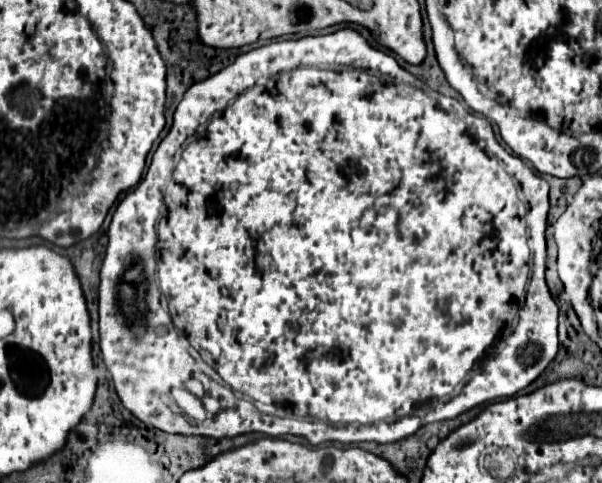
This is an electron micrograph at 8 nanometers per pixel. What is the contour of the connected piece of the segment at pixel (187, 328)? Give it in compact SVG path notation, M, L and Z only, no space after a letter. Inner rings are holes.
M354 28L336 30L336 32L324 34L324 36L304 36L304 38L278 40L278 42L254 48L254 50L250 50L246 54L240 54L230 66L226 66L218 74L190 86L186 90L182 102L178 104L176 112L174 112L174 124L172 124L168 136L160 142L160 146L156 148L154 156L152 156L152 164L150 164L146 176L118 204L118 208L114 212L114 218L112 218L112 224L110 224L110 230L108 230L108 248L106 248L106 258L104 258L104 264L102 264L102 270L100 270L100 300L98 300L98 306L100 306L100 348L102 348L102 358L106 362L106 368L112 374L112 380L114 380L114 386L116 386L116 392L118 392L122 404L136 418L140 418L144 424L160 428L160 430L170 432L170 434L186 434L186 436L188 434L200 434L200 436L212 436L212 438L224 438L224 436L232 438L232 436L238 436L238 434L244 434L244 432L262 432L262 434L274 436L274 438L284 436L284 434L294 434L294 436L308 438L308 442L314 444L314 446L322 444L322 442L342 442L342 444L370 442L370 440L374 440L374 442L396 442L398 438L406 438L406 436L414 434L424 424L456 418L456 416L460 416L460 414L464 414L464 412L468 412L468 410L472 410L476 406L482 406L482 404L486 404L490 400L496 400L496 398L510 398L516 392L520 392L522 388L526 388L530 382L534 382L544 372L544 368L554 360L554 356L558 352L558 332L556 332L558 306L556 306L556 302L554 302L554 298L552 298L552 294L550 294L550 290L546 286L546 280L544 280L544 268L546 268L544 266L546 264L544 230L546 230L546 214L548 214L548 200L546 198L548 198L550 186L548 186L548 182L544 178L534 174L534 169L526 160L508 154L498 144L498 140L494 138L492 126L488 126L488 124L490 122L486 118L474 116L473 113L468 112L460 100L445 96L431 89L422 80L414 78L390 54L372 48L366 42L366 38L360 32L356 32ZM182 336L202 354L202 358L208 364L214 366L214 370L222 376L222 380L232 390L238 390L238 392L242 392L242 394L246 394L246 396L250 396L254 400L260 400L260 402L268 402L268 404L276 404L276 406L290 406L292 412L298 414L298 418L310 418L310 420L270 416L270 414L260 412L254 404L250 404L246 400L238 400L236 396L232 400L232 394L226 396L226 392L224 392L226 402L220 404L220 410L216 414L212 414L212 416L208 414L206 420L194 420L192 422L184 412L180 412L174 406L170 390L176 388L176 386L184 386L184 382L188 382L190 378L198 378L204 384L208 382L206 386L210 386L212 380L202 370L196 368L196 360L192 360L188 348L182 342Z

